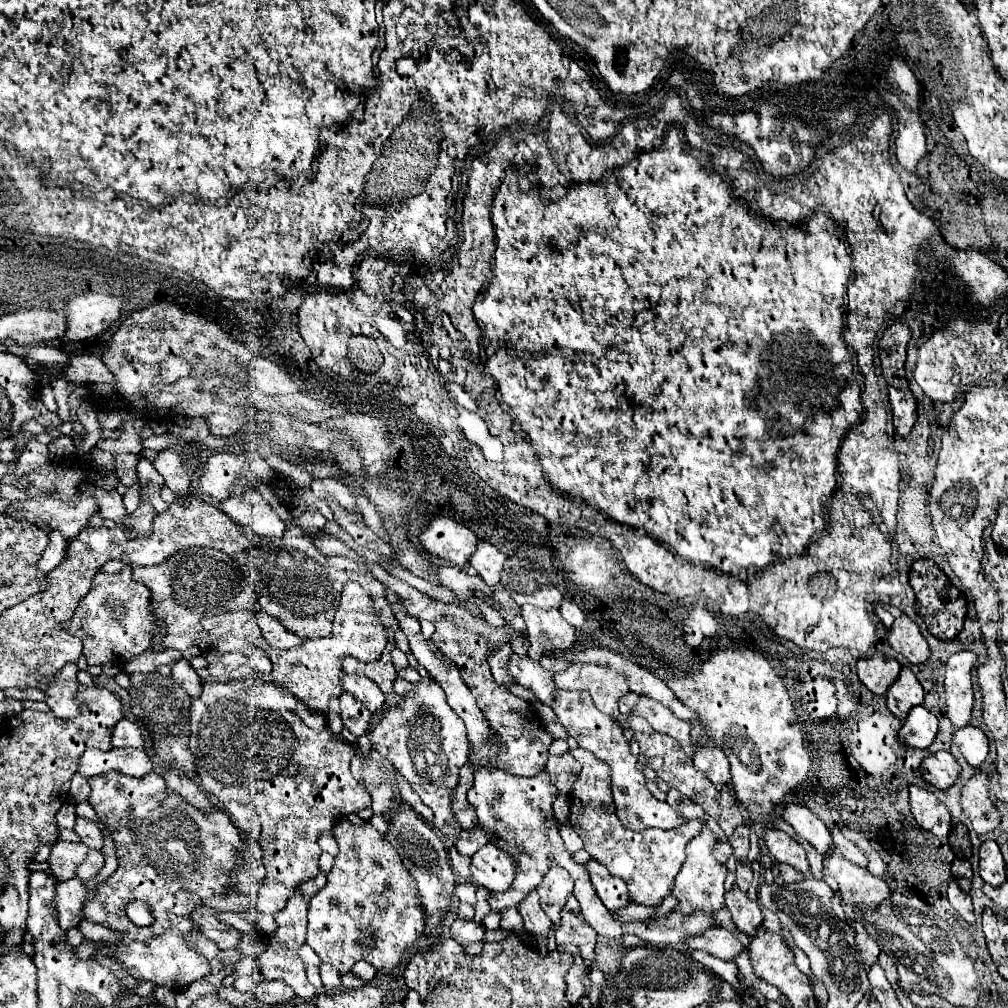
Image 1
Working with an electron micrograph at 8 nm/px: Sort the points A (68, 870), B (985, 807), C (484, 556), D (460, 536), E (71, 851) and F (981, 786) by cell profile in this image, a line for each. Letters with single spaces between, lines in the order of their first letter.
A E
B F
C
D

